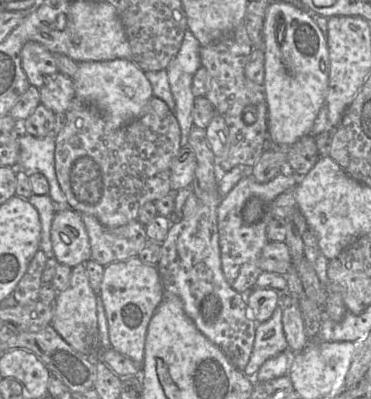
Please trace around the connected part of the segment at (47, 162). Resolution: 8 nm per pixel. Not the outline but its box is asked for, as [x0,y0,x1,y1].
[17,128,71,209]

